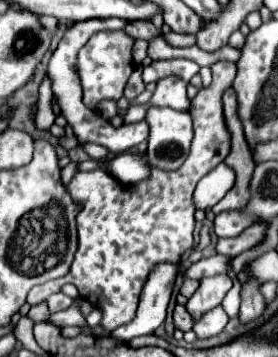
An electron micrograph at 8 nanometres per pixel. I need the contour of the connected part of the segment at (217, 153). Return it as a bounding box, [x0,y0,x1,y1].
[28,62,236,332]

